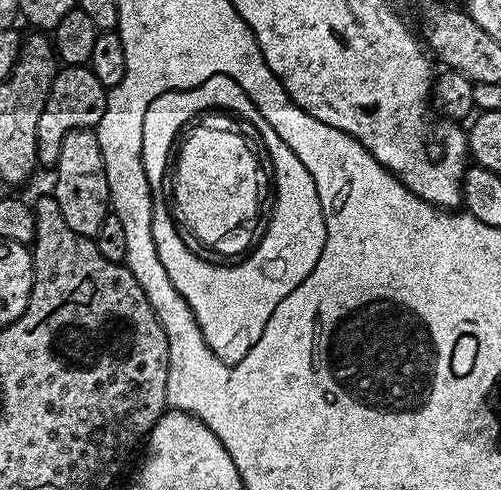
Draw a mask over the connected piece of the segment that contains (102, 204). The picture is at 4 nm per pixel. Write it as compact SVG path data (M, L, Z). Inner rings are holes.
M96 129L72 130L63 136L63 148L59 148L55 173L57 179L53 182L51 196L59 204L59 212L63 212L67 228L71 228L71 232L79 232L84 238L93 238L111 210L107 172Z

